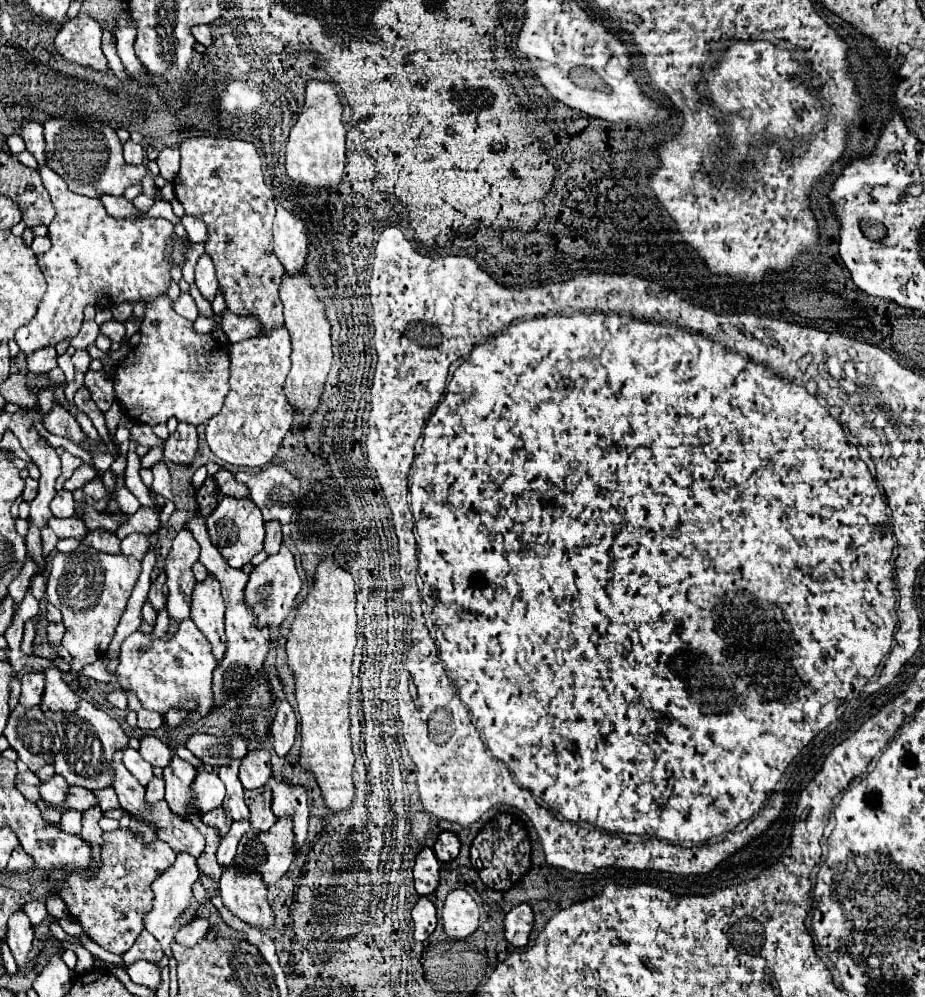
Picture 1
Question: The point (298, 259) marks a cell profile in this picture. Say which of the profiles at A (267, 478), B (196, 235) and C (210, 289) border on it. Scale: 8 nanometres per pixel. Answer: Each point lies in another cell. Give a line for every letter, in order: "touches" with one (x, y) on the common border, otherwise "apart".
A: apart
B: apart
C: apart

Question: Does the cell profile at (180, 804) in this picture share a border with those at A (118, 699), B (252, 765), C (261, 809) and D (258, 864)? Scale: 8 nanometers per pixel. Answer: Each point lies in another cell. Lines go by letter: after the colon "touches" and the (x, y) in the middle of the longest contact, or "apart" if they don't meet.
A: apart
B: apart
C: apart
D: apart

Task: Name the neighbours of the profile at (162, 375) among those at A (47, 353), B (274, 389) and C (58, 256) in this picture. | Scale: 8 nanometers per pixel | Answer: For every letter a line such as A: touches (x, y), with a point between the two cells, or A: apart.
A: apart
B: touches (228, 389)
C: touches (155, 298)

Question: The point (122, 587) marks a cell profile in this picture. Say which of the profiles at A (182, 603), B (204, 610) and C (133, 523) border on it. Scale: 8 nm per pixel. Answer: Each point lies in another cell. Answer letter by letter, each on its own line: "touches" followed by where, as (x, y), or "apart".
A: apart
B: apart
C: apart

